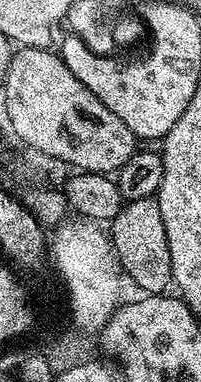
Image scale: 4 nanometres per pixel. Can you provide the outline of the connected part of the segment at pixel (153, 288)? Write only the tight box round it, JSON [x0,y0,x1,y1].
[108,196,172,294]

